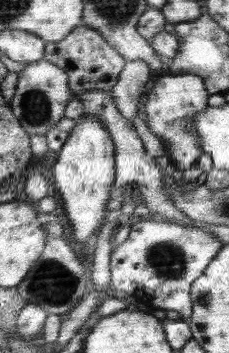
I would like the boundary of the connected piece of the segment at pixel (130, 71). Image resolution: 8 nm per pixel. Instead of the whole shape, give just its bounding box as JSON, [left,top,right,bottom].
[110,61,150,123]

